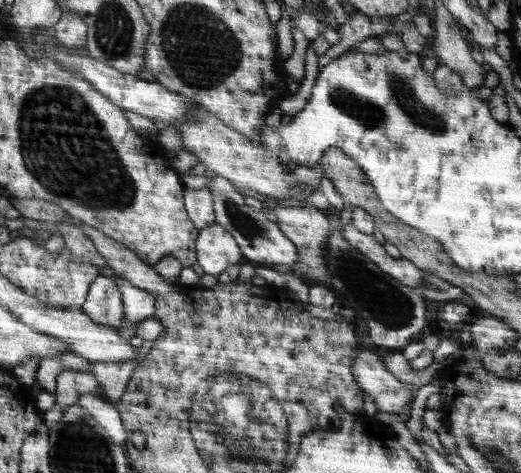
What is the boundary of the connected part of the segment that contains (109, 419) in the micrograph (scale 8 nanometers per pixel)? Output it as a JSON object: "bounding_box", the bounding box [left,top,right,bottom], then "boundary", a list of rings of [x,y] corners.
{"bounding_box":[76,392,129,448],"boundary":[[[95,392],[81,394],[76,403],[88,410],[97,419],[116,445],[122,445],[122,448],[125,447],[129,435],[124,430],[120,413],[114,404],[102,401],[96,396]]]}

